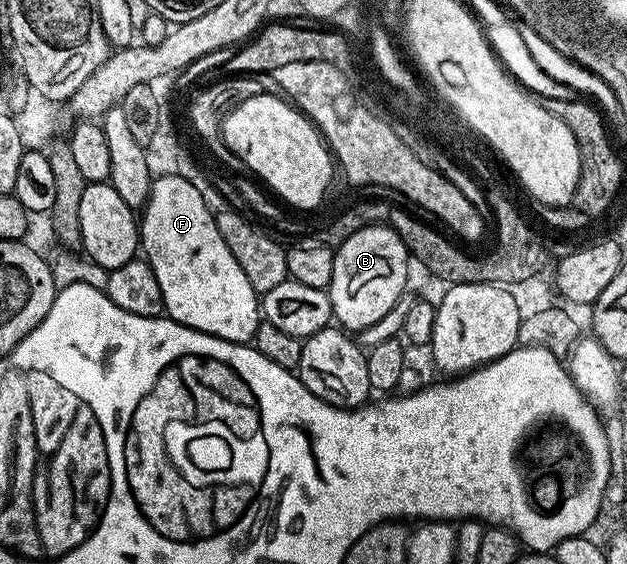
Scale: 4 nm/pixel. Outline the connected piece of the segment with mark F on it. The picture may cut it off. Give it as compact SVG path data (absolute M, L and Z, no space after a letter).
M156 175L141 209L138 226L141 252L157 278L157 286L161 286L166 315L198 332L234 344L251 344L261 323L261 296L249 286L249 278L245 278L245 270L237 266L237 258L229 254L229 246L225 246L225 238L221 238L221 230L215 225L215 214L205 206L200 185L178 175Z

